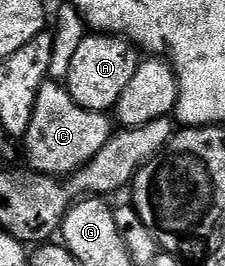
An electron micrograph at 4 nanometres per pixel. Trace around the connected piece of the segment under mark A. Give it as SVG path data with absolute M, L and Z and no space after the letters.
M85 35L80 47L75 51L74 58L71 59L66 79L70 98L74 98L79 108L85 108L91 112L111 113L122 98L126 86L130 86L130 80L134 78L141 59L141 53L136 45L122 36Z

